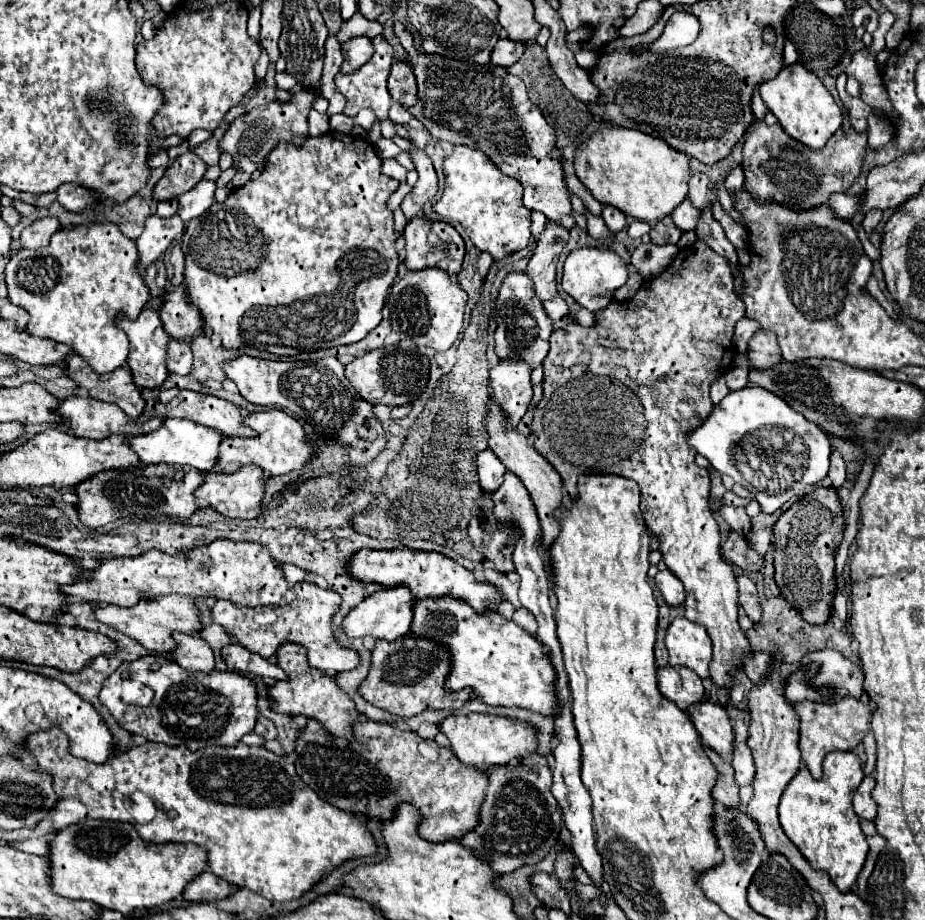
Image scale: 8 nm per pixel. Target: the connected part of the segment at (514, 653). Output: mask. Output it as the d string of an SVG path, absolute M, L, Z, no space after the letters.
M427 597L415 599L413 603L413 637L425 637L441 643L451 653L449 675L445 677L447 691L459 691L463 687L471 687L477 697L487 705L505 705L505 707L525 707L543 715L555 715L557 697L555 697L555 671L549 663L547 649L517 623L505 619L493 609L485 609L477 613L469 603L453 597Z

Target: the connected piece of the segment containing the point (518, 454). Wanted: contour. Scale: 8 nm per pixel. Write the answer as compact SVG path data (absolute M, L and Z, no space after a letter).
M489 403L489 413L487 413L487 431L489 431L489 449L501 459L501 463L507 467L507 471L515 473L523 485L527 487L527 491L531 493L531 499L537 507L539 519L541 519L541 529L543 529L543 557L545 557L545 569L547 573L553 577L553 567L551 567L551 559L549 559L549 547L553 545L553 541L557 539L559 531L561 531L561 523L555 517L555 511L563 507L563 483L559 473L533 449L531 441L527 437L523 437L517 431L505 431L505 417L501 413L501 409L493 403Z

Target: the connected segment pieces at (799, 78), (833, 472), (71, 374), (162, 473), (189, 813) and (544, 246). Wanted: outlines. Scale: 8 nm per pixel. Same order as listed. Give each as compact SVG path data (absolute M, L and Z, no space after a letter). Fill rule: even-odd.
M801 63L783 67L775 79L759 85L759 93L765 107L779 119L787 135L811 149L821 149L827 139L843 125L843 119L847 115L847 107L839 107L827 87L821 83L821 79L805 69Z
M835 449L833 455L831 455L831 469L829 469L829 477L831 477L835 489L839 489L839 487L845 483L845 479L847 479L845 461L843 461L843 457L841 457L841 453L839 453L837 449Z
M71 353L65 359L65 367L67 377L73 379L81 389L85 389L89 397L115 403L131 419L141 415L145 401L141 397L141 391L135 387L131 371L127 367L119 367L109 375L99 375L77 353Z
M133 465L129 469L111 469L101 471L75 487L75 495L79 497L77 503L77 517L85 527L101 527L111 521L127 519L127 521L147 521L159 517L177 517L187 519L195 513L197 503L193 491L203 481L201 471L193 467L181 467L185 477L183 481L175 481L173 475L179 467L175 465ZM165 479L171 481L171 487L165 487Z
M53 727L53 729L45 729L45 731L37 731L33 735L27 737L25 741L25 747L35 755L37 759L37 765L39 769L47 771L51 777L53 777L53 791L57 793L59 799L65 799L65 797L75 797L79 799L83 805L87 805L87 815L93 817L93 819L109 819L109 821L129 821L135 825L137 833L141 835L143 841L147 843L195 843L199 847L203 847L207 851L207 867L217 875L217 877L223 877L225 881L229 881L231 885L237 885L237 887L247 887L255 893L263 893L263 897L271 899L271 901L289 901L289 899L295 899L295 897L301 897L305 891L309 891L321 877L325 877L333 867L341 865L345 859L353 859L353 857L367 857L367 855L373 855L377 851L375 847L375 841L371 837L371 833L367 831L367 825L365 821L357 819L355 813L349 813L349 811L341 811L333 805L329 805L327 801L323 801L321 797L317 797L317 793L313 793L313 789L309 789L309 785L305 785L299 777L297 777L297 771L295 771L295 765L283 757L283 755L275 755L263 747L249 747L245 743L237 743L235 747L205 747L205 749L199 749L195 753L191 753L189 749L177 745L161 745L161 743L153 743L153 741L143 741L139 745L133 745L131 749L125 749L117 755L113 755L107 763L103 765L97 765L97 763L89 763L89 761L83 761L83 759L77 759L69 753L69 737L65 737L65 733L59 729L59 727ZM135 791L143 791L147 797L151 797L151 801L155 803L157 807L157 815L153 821L141 825L141 823L135 823L129 815L129 811L125 809L125 799L129 795L133 795Z
M549 221L547 229L537 237L537 247L527 265L527 275L533 281L533 289L541 301L549 301L559 295L555 285L555 265L569 239L569 231L559 223Z

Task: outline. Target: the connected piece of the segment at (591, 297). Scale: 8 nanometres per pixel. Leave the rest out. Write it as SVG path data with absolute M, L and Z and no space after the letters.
M583 247L583 249L575 249L567 255L565 265L563 265L563 281L561 287L563 291L573 297L581 307L589 309L589 311L601 311L605 309L611 301L613 301L613 293L615 289L619 289L621 285L625 285L627 281L627 265L625 261L609 251L609 249L591 249L591 247Z

